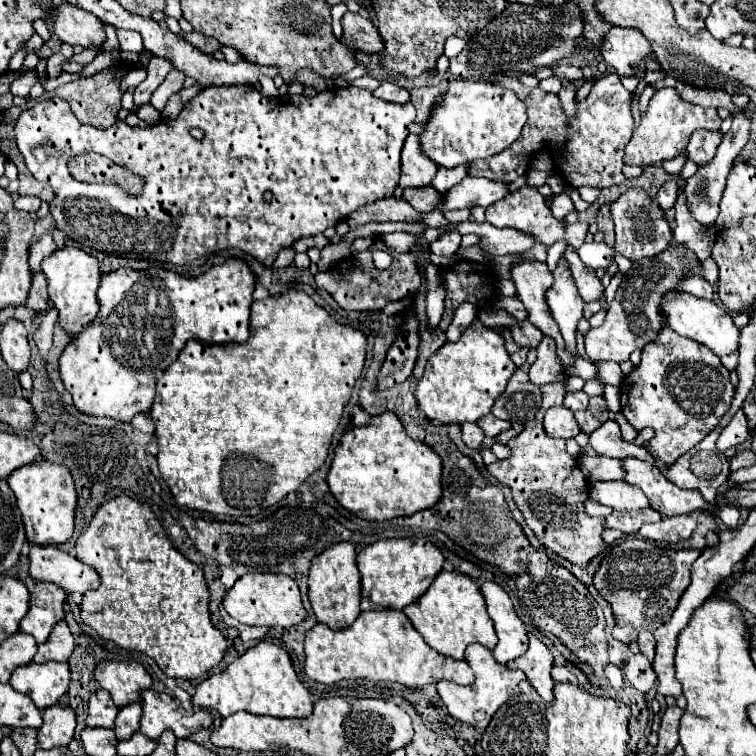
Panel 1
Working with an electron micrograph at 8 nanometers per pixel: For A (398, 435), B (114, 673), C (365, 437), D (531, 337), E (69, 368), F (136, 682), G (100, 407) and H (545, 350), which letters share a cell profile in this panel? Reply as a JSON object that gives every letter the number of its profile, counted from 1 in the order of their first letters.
{"A":1,"B":2,"C":1,"D":3,"E":4,"F":2,"G":4,"H":5}

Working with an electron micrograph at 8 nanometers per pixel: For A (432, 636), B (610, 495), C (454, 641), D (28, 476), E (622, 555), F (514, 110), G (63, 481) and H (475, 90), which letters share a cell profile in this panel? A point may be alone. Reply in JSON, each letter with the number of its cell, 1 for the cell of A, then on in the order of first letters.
{"A":1,"B":2,"C":1,"D":3,"E":4,"F":5,"G":3,"H":5}

